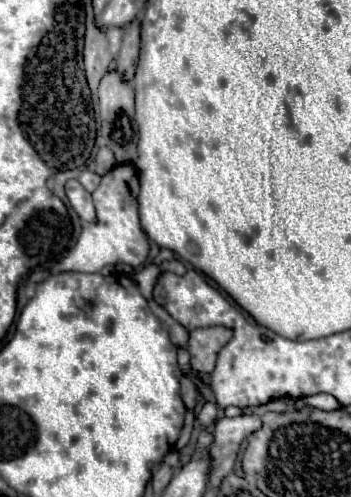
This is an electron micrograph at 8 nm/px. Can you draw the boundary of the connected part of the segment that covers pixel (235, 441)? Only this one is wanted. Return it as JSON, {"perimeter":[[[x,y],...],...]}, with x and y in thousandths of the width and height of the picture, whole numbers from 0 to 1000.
{"perimeter":[[[672,837],[672,841],[627,841],[610,853],[610,885],[593,897],[593,950],[604,966],[644,958],[661,946],[667,922],[684,905],[695,877],[729,869],[741,861],[735,837]]]}

